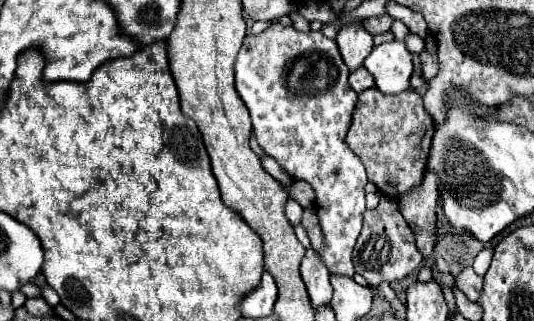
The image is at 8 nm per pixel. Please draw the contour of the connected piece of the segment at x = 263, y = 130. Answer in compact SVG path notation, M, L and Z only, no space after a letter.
M278 22L270 24L270 28L260 34L246 34L234 64L236 90L252 116L252 128L260 148L294 180L308 182L316 194L316 214L324 234L324 246L316 252L318 258L322 258L324 266L332 274L354 276L352 250L362 230L366 210L364 186L368 180L360 158L356 158L356 154L344 144L358 100L358 94L348 86L348 74L350 70L344 64L334 40L326 38L322 32L298 32L292 26L282 26Z

